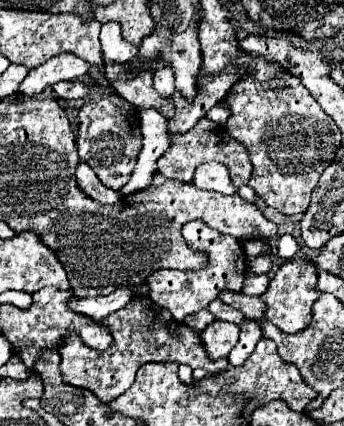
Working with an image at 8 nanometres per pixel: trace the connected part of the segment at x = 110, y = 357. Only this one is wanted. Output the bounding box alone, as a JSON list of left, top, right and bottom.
[57,295,227,403]

